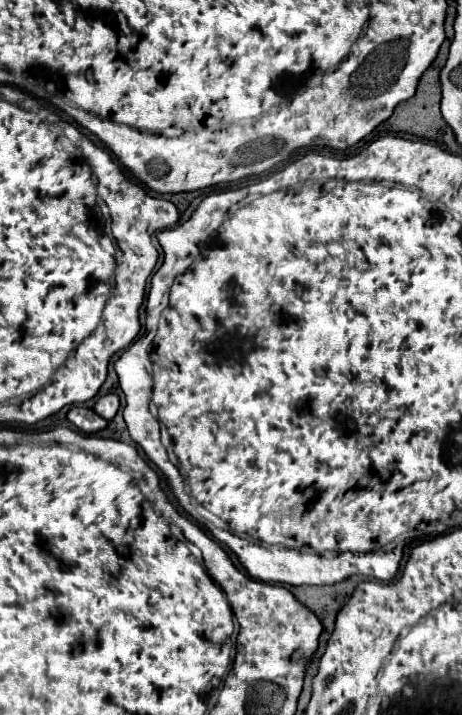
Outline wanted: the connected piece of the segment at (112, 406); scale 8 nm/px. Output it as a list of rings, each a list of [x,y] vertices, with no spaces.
[[[108,393],[108,395],[100,397],[94,405],[94,411],[98,415],[102,415],[104,419],[108,419],[108,421],[118,413],[118,409],[120,409],[120,397],[114,395],[114,393]]]

